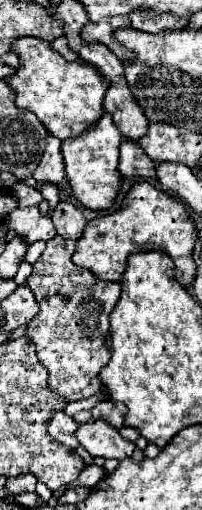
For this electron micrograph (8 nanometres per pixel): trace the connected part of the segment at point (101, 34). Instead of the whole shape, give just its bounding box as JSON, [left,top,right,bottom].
[81,16,136,62]

